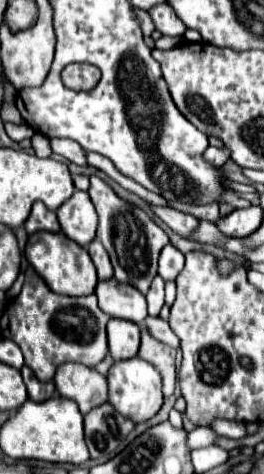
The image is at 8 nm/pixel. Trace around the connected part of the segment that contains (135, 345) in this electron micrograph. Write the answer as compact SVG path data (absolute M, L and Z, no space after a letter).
M112 318L112 320L108 322L108 346L110 346L110 356L112 356L116 362L138 356L140 332L142 332L142 328L140 328L138 324L128 322L128 320Z

